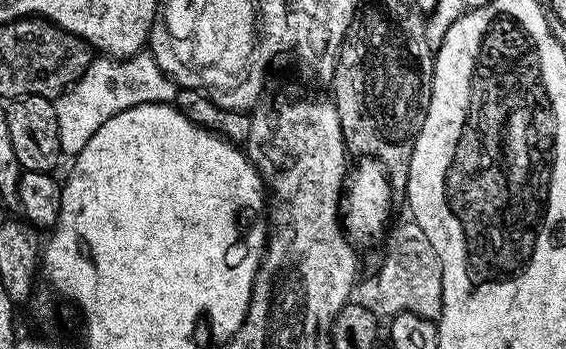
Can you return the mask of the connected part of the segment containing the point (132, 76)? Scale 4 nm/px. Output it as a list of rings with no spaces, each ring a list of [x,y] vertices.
[[[139,52],[130,58],[95,57],[87,70],[67,90],[63,90],[54,102],[63,155],[77,156],[84,144],[92,140],[100,124],[112,120],[112,116],[140,104],[173,103],[179,89],[178,83],[166,75],[166,71],[156,64],[154,55],[149,52]]]

